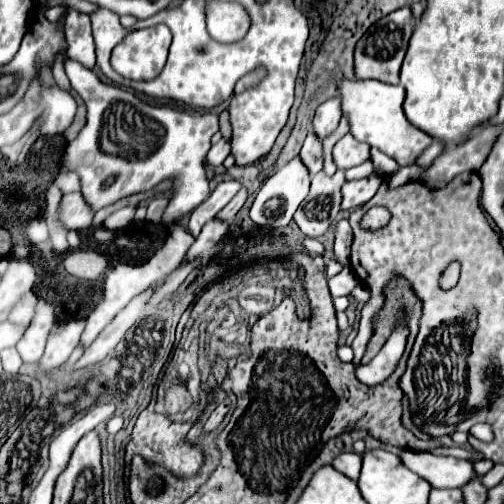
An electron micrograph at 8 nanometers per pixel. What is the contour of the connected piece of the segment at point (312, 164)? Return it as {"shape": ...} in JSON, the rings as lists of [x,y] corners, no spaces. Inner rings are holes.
{"shape":[[[308,133],[306,145],[302,145],[302,151],[300,151],[300,159],[308,167],[310,175],[322,170],[322,143],[316,139],[314,133]],[[308,143],[312,143],[312,145],[308,145]]]}

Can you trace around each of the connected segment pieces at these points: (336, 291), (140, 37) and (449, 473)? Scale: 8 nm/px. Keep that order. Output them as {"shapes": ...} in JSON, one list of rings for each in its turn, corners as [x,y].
{"shapes":[[[[344,266],[340,273],[328,279],[328,287],[333,298],[349,295],[358,283],[358,277],[351,266]]],[[[165,25],[134,31],[112,51],[112,67],[126,79],[136,79],[136,81],[154,79],[156,75],[160,75],[162,67],[165,66],[171,42],[172,34]]],[[[402,449],[398,457],[410,471],[414,471],[422,479],[426,479],[432,487],[438,489],[462,487],[470,479],[476,479],[472,463],[464,459],[436,457],[426,451],[410,451],[410,449]]]]}

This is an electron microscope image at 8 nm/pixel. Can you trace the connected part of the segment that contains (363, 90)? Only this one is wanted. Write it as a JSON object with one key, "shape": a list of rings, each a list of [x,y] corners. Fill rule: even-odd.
{"shape":[[[340,79],[336,83],[338,97],[342,103],[342,113],[348,119],[350,135],[368,143],[370,147],[376,147],[378,151],[392,157],[400,167],[412,165],[414,159],[432,143],[432,137],[428,137],[424,131],[416,129],[404,115],[402,103],[404,103],[404,87],[382,83],[376,79]]]}

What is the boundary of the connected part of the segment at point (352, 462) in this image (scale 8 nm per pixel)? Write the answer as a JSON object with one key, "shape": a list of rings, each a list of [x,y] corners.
{"shape":[[[340,453],[332,459],[332,467],[340,473],[344,473],[346,477],[350,477],[352,481],[358,481],[358,475],[360,475],[360,463],[362,463],[362,457],[356,455],[356,453]]]}

